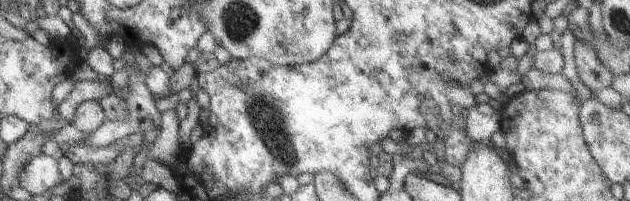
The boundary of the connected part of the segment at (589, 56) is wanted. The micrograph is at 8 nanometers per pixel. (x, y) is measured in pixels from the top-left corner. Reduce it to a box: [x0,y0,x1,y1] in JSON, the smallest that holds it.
[573,41,614,94]

